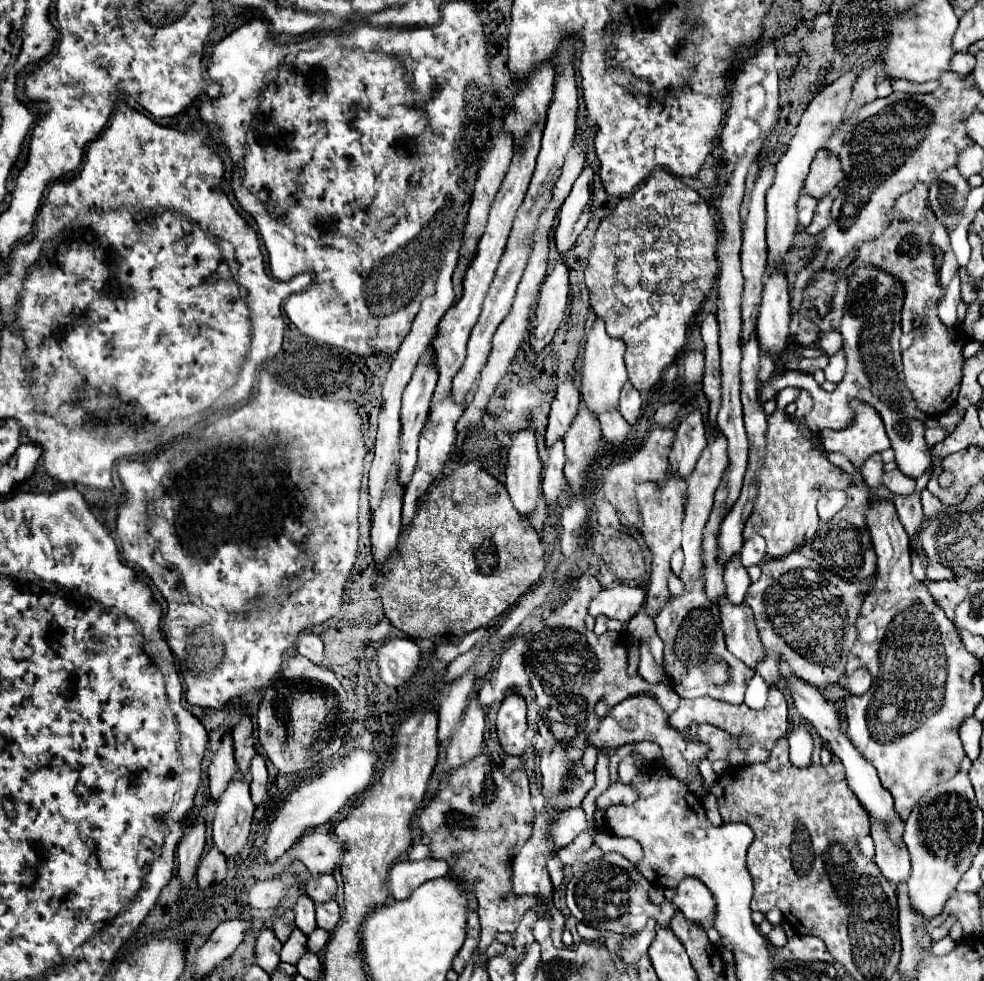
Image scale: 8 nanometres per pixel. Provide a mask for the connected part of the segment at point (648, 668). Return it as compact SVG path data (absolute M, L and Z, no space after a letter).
M641 644L641 662L639 662L639 674L647 680L647 682L659 682L661 680L661 670L657 668L649 646Z

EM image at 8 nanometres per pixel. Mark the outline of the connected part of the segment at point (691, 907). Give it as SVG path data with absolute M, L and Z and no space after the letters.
M683 878L683 882L679 882L673 904L687 916L687 920L693 920L703 928L713 926L715 900L707 886L703 886L697 878Z

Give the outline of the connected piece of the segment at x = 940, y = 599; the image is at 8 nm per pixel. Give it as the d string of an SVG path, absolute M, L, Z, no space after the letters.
M925 580L925 586L927 586L929 594L935 598L935 602L945 610L947 618L953 618L955 606L963 598L967 598L967 588L961 586L957 580L941 580L941 582Z

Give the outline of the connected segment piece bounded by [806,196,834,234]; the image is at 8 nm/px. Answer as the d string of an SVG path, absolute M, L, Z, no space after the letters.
M825 196L825 198L819 200L819 204L817 204L815 208L812 222L807 226L806 232L809 232L809 234L819 234L819 232L823 231L825 226L829 226L832 220L831 207L833 201L831 196Z

